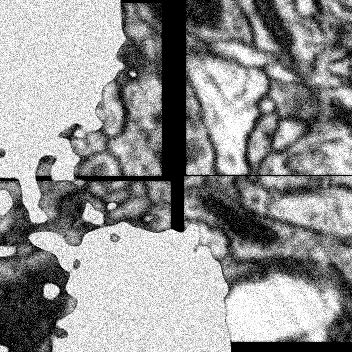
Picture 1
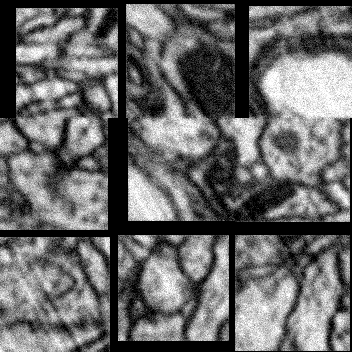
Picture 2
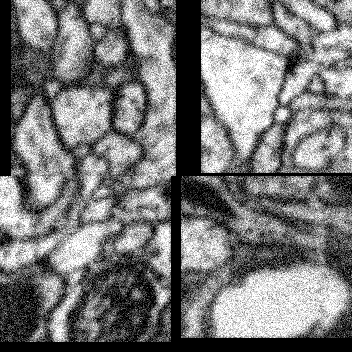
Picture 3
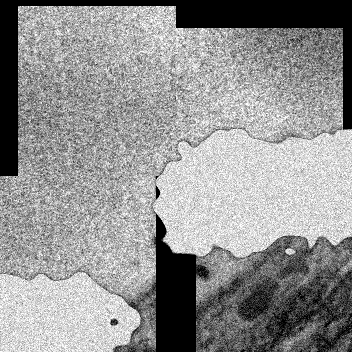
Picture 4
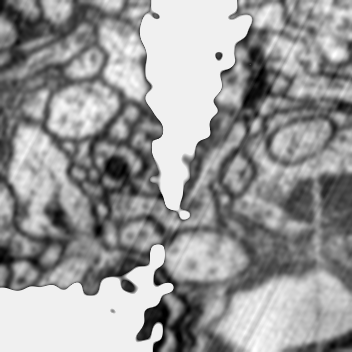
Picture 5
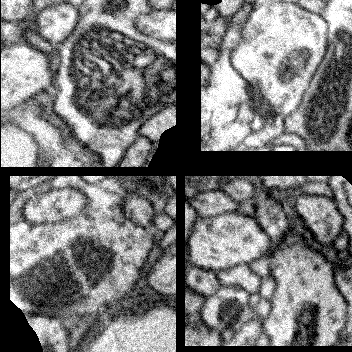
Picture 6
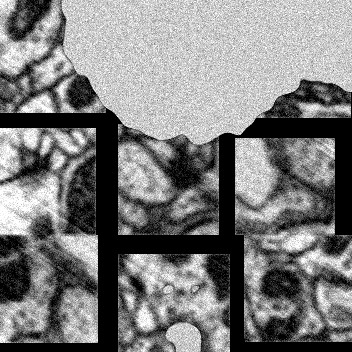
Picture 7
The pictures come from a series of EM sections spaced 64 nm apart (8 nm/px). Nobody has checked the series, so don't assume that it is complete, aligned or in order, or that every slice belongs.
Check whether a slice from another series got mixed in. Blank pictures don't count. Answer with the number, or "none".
4

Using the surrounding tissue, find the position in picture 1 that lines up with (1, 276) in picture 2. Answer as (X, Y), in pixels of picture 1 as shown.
(351, 155)

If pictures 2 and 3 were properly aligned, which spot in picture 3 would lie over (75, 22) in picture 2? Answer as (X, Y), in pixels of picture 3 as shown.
(317, 12)

